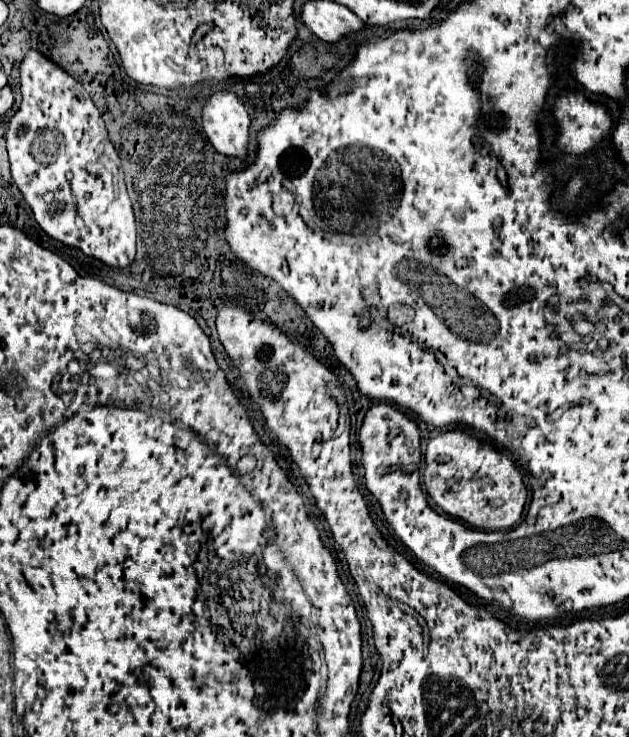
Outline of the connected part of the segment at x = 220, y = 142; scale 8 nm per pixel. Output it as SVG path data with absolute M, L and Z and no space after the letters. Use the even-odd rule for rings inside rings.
M212 93L202 113L202 125L218 153L238 159L248 157L250 117L234 93Z

